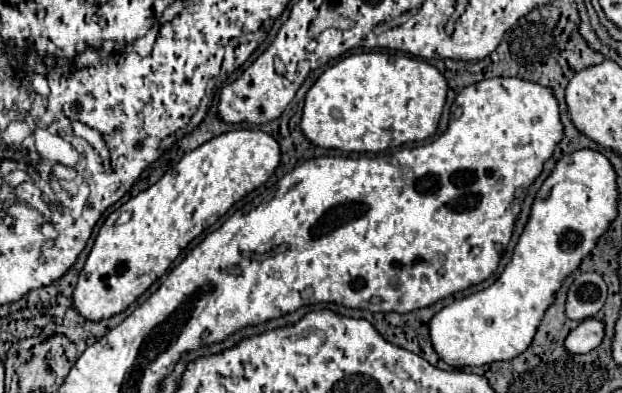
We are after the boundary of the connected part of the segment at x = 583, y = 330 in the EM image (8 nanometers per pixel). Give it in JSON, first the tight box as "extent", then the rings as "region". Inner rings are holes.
{"extent":[565,321,605,353],"region":[[[583,321],[579,327],[567,337],[565,347],[569,353],[587,353],[599,347],[605,337],[605,323],[603,321]]]}

